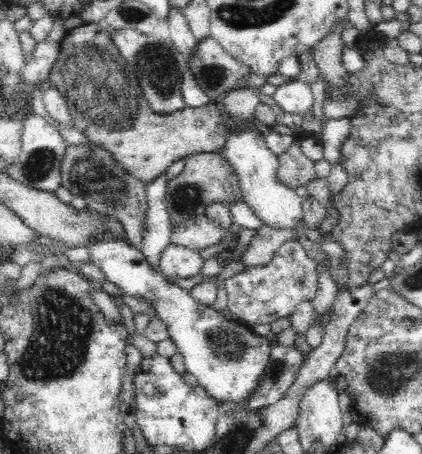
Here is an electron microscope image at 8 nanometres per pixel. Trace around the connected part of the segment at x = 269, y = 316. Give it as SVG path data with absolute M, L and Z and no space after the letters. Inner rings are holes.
M291 240L283 244L273 262L267 266L245 267L243 272L228 272L218 278L222 281L228 296L228 309L233 319L239 319L246 325L268 324L294 314L295 308L307 300L311 302L319 288L320 263L310 260L298 241Z

